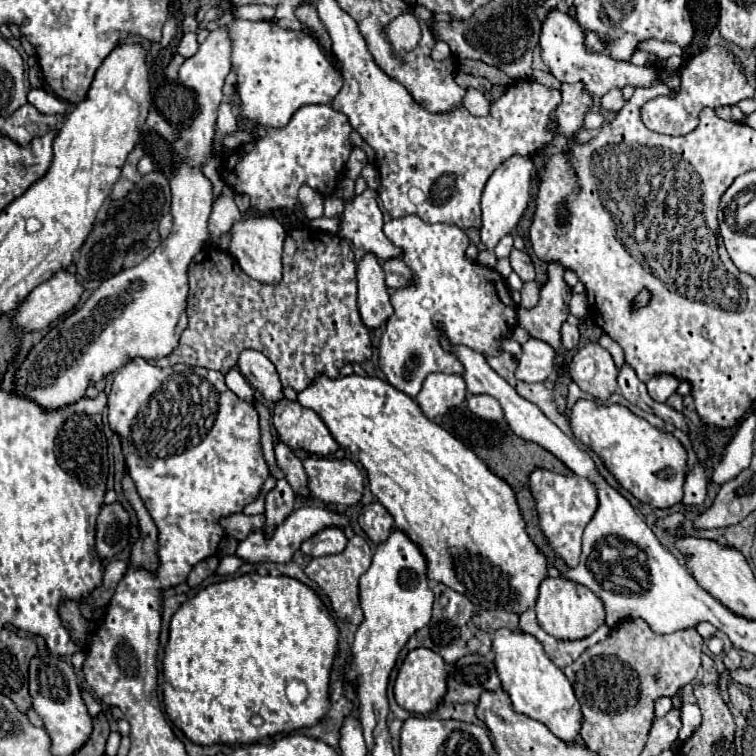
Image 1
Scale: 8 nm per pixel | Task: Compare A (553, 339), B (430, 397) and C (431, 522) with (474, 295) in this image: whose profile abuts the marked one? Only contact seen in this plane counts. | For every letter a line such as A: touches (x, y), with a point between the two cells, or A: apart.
A: touches (515, 315)
B: touches (432, 373)
C: touches (399, 389)

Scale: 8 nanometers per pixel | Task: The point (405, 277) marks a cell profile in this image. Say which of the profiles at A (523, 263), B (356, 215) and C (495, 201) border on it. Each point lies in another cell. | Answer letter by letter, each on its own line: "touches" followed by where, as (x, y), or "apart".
A: apart
B: touches (390, 259)
C: apart

